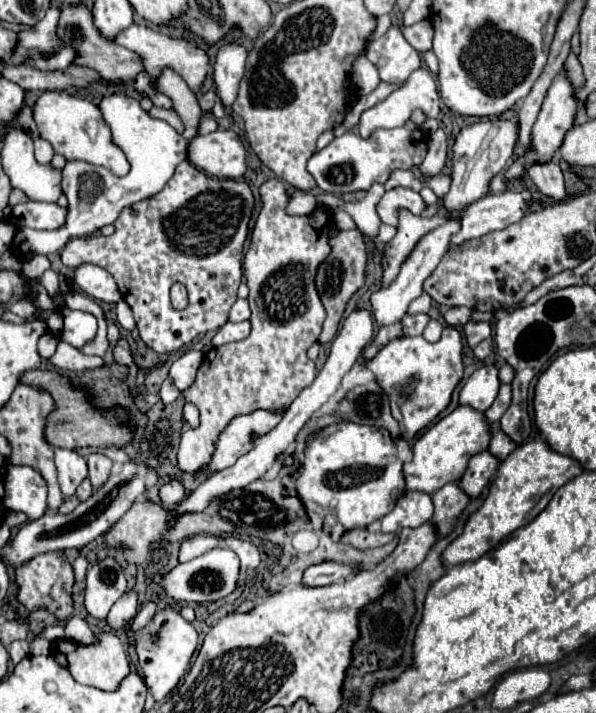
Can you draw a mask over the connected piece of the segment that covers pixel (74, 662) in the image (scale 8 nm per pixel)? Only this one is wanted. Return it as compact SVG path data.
M97 632L97 638L101 640L99 646L79 646L75 648L73 652L69 652L69 644L75 644L75 642L69 642L69 640L57 640L53 642L53 650L51 650L51 656L71 672L71 676L79 682L79 684L85 684L85 686L93 686L93 688L99 688L99 690L117 690L119 688L119 682L123 682L123 678L127 678L127 674L131 672L129 670L129 654L127 650L123 648L121 640L113 634L113 632Z

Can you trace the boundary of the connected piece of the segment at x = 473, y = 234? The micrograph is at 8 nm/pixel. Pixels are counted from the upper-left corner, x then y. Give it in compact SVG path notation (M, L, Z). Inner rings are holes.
M527 188L507 190L503 194L489 194L473 202L461 214L461 230L453 236L453 244L461 244L471 238L479 238L493 230L503 230L509 224L519 222L531 208L533 196Z

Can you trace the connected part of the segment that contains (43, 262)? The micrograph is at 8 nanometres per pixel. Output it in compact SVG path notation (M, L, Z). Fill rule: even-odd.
M36 256L23 262L22 273L27 279L39 278L51 268L50 261L44 256Z

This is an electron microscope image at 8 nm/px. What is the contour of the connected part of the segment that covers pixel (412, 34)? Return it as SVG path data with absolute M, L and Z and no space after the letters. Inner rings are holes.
M429 20L421 21L415 25L402 28L405 39L419 54L431 50L431 38L433 38L433 26Z

